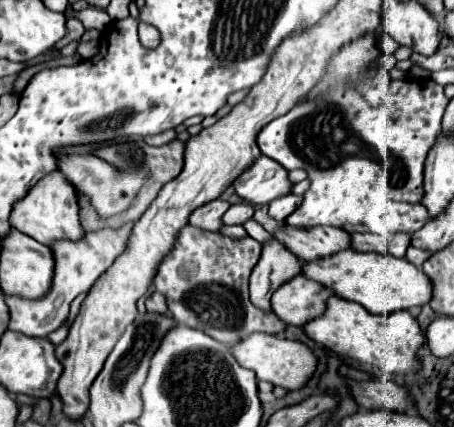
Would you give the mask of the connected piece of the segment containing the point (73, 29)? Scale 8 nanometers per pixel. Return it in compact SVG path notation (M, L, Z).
M68 19L66 21L66 37L64 39L60 39L60 43L56 43L56 47L66 47L68 43L72 43L72 41L78 41L80 37L84 35L84 25L78 21L78 19Z

